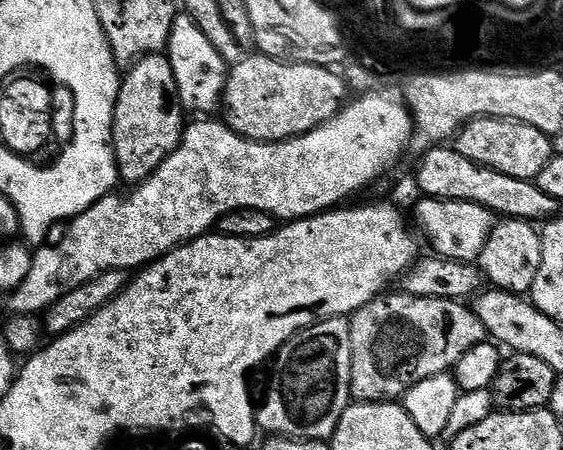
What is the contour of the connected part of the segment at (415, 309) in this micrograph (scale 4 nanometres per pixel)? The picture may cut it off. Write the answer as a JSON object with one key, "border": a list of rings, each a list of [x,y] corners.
{"border":[[[402,291],[375,297],[365,307],[352,313],[351,322],[351,395],[356,402],[390,401],[402,398],[421,379],[454,370],[457,359],[477,343],[488,340],[481,319],[474,308],[453,299],[421,299]]]}

